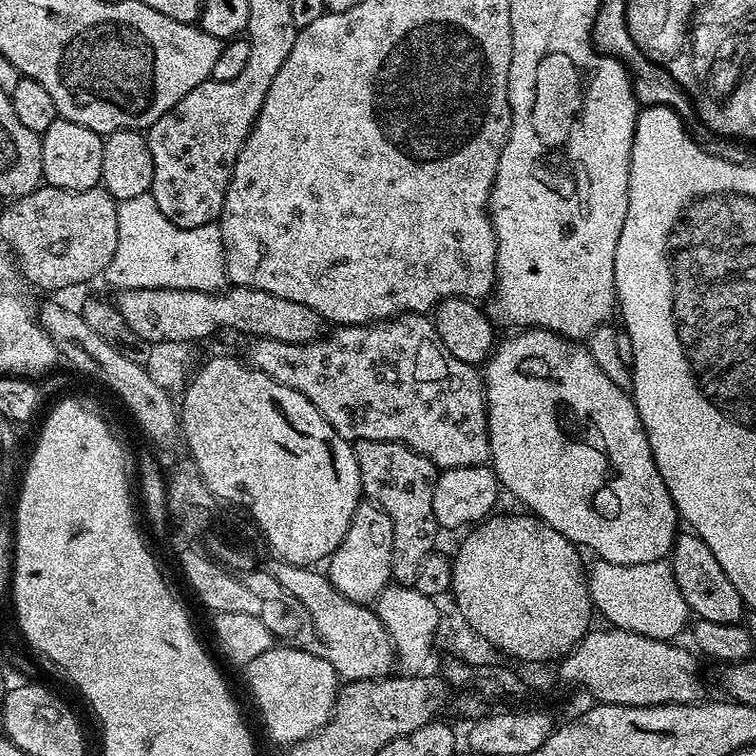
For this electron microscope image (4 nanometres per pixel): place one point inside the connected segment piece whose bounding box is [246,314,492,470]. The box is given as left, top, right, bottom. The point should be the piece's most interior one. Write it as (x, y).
(393, 380)

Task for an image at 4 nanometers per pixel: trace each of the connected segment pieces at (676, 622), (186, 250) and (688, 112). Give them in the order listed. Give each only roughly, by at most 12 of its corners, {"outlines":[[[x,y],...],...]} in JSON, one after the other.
{"outlines":[[[667,559],[595,561],[597,613],[671,641],[690,613]],[[151,193],[117,205],[116,290],[219,291],[217,223],[179,227]],[[592,24],[592,47],[628,69],[641,107],[674,109],[696,140],[689,95],[634,44],[626,24]]]}

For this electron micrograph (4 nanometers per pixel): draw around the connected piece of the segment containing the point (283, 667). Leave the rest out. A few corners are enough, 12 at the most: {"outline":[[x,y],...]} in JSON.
{"outline":[[307,648],[246,666],[270,739],[291,746],[332,717],[342,687]]}

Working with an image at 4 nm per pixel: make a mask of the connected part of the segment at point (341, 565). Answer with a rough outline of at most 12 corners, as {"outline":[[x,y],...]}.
{"outline":[[361,502],[326,561],[328,580],[371,605],[392,580],[394,526]]}

